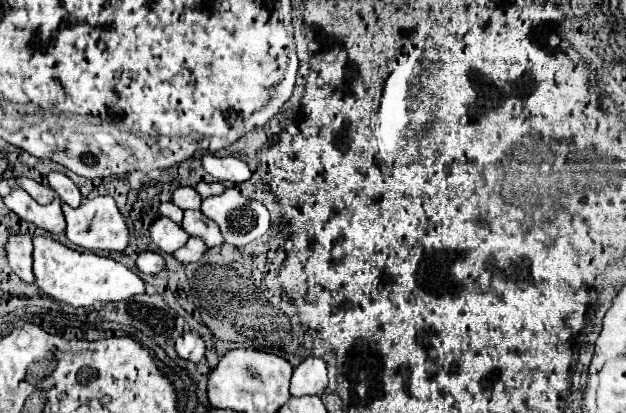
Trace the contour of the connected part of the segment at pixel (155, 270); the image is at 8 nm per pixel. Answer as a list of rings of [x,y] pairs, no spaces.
[[[139,252],[137,254],[137,268],[143,274],[159,274],[165,268],[165,260],[159,252]]]

